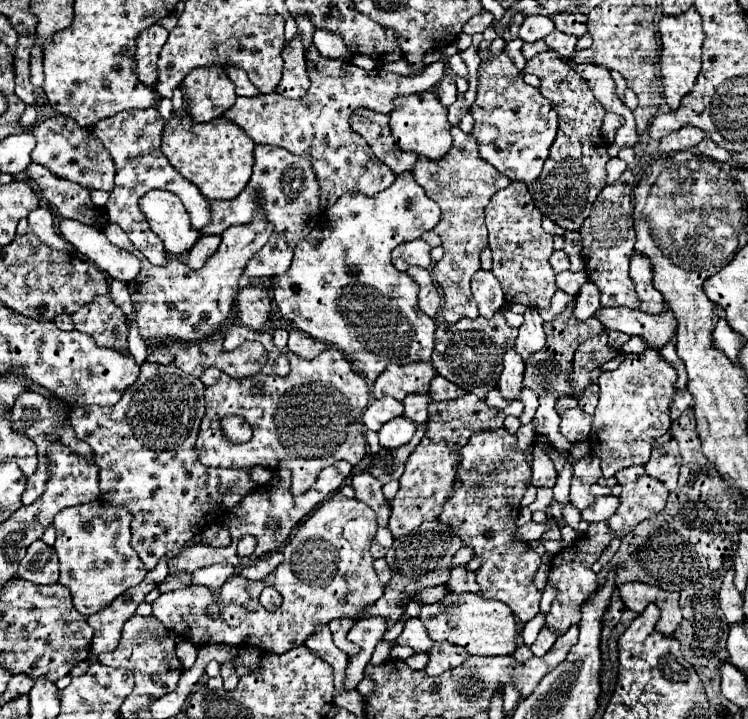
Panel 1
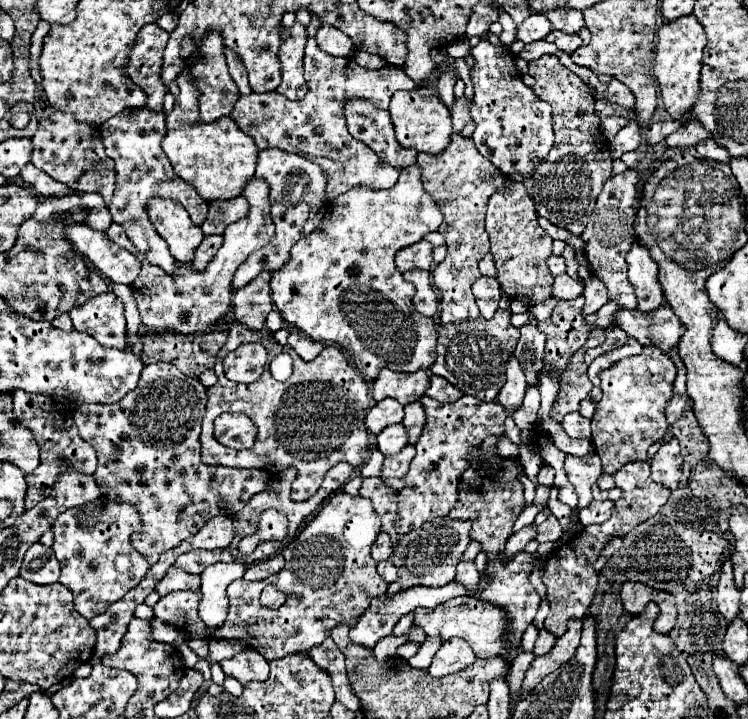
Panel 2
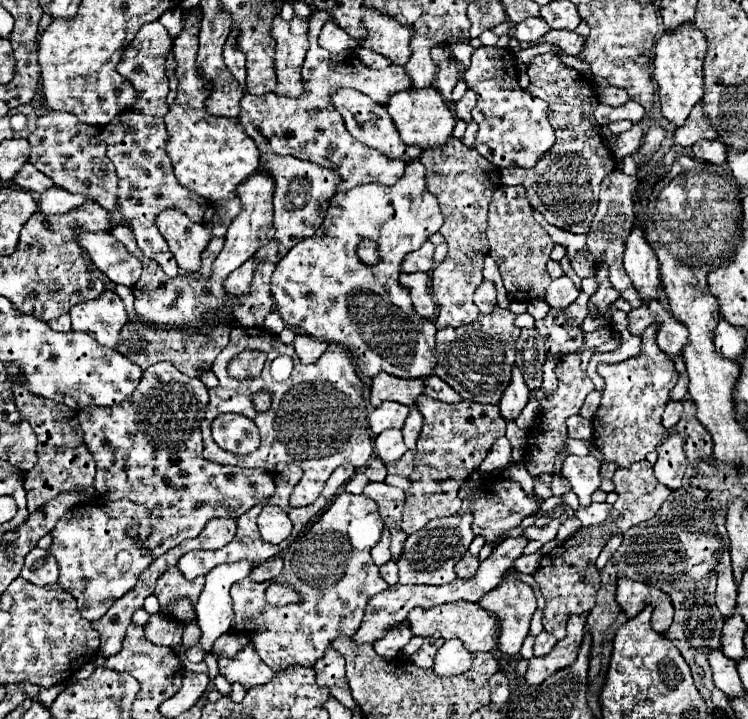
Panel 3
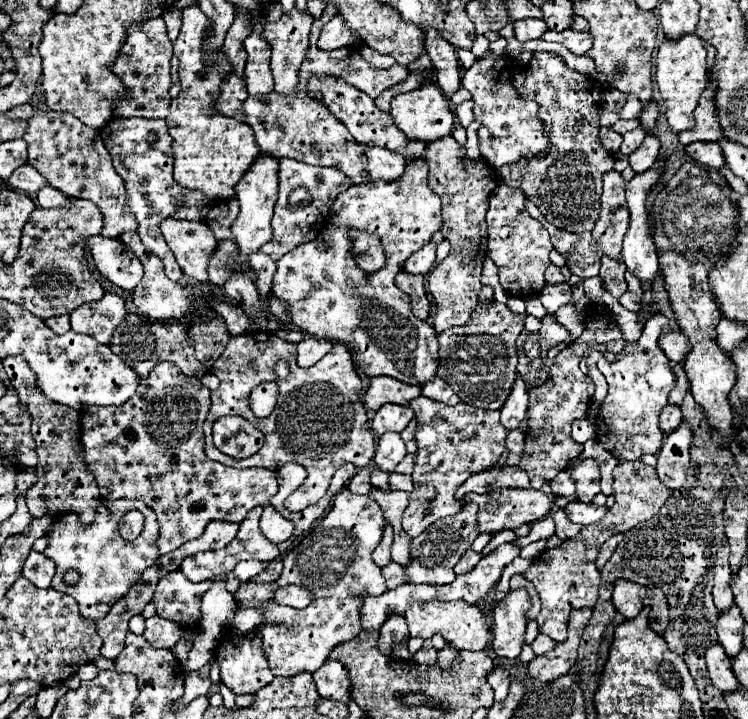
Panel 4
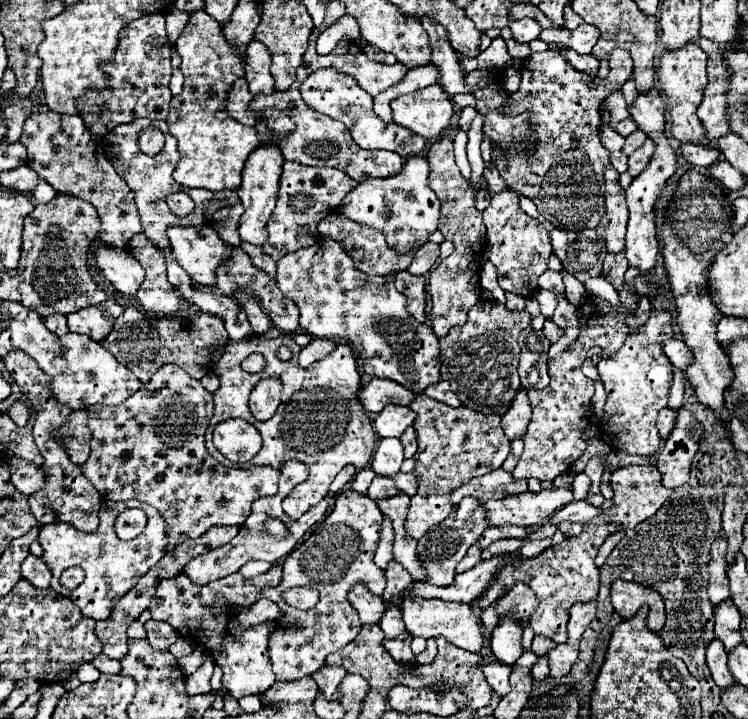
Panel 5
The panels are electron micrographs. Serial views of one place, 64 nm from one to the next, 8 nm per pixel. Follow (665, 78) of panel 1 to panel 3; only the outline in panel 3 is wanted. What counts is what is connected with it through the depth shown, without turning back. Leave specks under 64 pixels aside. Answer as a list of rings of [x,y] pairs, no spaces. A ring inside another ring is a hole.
[[[684,24],[674,32],[664,32],[656,44],[654,56],[654,78],[658,82],[658,96],[662,104],[662,114],[676,128],[684,126],[690,110],[704,96],[704,56],[706,56],[706,38],[700,34],[694,24]]]

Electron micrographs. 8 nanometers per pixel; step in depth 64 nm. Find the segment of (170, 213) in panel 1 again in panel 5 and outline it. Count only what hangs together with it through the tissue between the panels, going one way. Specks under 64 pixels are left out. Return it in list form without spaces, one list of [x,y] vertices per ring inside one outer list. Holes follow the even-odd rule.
[[[204,226],[168,228],[168,238],[180,266],[200,286],[216,286],[216,270],[232,258],[232,248],[224,244],[218,232]]]

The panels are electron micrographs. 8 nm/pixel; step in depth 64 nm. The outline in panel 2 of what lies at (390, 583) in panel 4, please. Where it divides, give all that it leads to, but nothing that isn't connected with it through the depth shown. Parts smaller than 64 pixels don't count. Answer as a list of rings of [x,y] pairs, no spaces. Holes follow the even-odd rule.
[[[386,560],[386,562],[380,562],[378,564],[378,574],[390,584],[390,582],[394,582],[396,578],[398,578],[398,570],[396,570],[396,566],[390,562],[390,560]]]

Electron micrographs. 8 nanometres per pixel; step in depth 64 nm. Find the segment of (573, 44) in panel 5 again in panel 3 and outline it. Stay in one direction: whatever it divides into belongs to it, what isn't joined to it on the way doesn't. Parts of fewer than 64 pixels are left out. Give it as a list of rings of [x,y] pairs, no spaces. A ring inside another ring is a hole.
[[[550,30],[542,40],[560,46],[564,52],[568,52],[572,56],[578,56],[578,52],[584,48],[584,42],[586,42],[586,38],[582,38],[570,30]]]

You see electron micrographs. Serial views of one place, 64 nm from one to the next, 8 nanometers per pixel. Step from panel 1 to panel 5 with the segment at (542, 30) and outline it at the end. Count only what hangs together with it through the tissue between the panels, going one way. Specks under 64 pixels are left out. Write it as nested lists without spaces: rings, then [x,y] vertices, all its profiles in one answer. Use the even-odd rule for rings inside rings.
[[[524,18],[524,20],[512,20],[510,24],[508,24],[508,28],[512,30],[512,38],[516,40],[516,42],[532,42],[532,40],[536,40],[538,38],[538,34],[540,34],[540,24],[536,22],[536,20],[532,20],[532,18]]]

